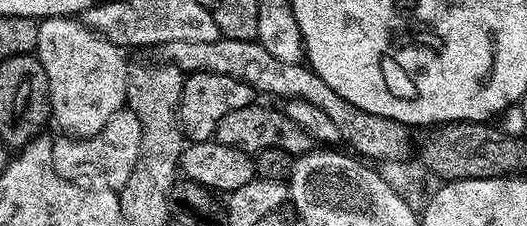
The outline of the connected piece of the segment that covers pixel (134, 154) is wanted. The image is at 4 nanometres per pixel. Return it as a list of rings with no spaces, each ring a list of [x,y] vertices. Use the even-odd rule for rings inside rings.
[[[130,109],[118,111],[106,122],[106,128],[89,138],[57,137],[52,144],[52,167],[67,182],[79,182],[89,188],[103,188],[119,192],[130,180],[134,164],[140,155],[142,124]]]

